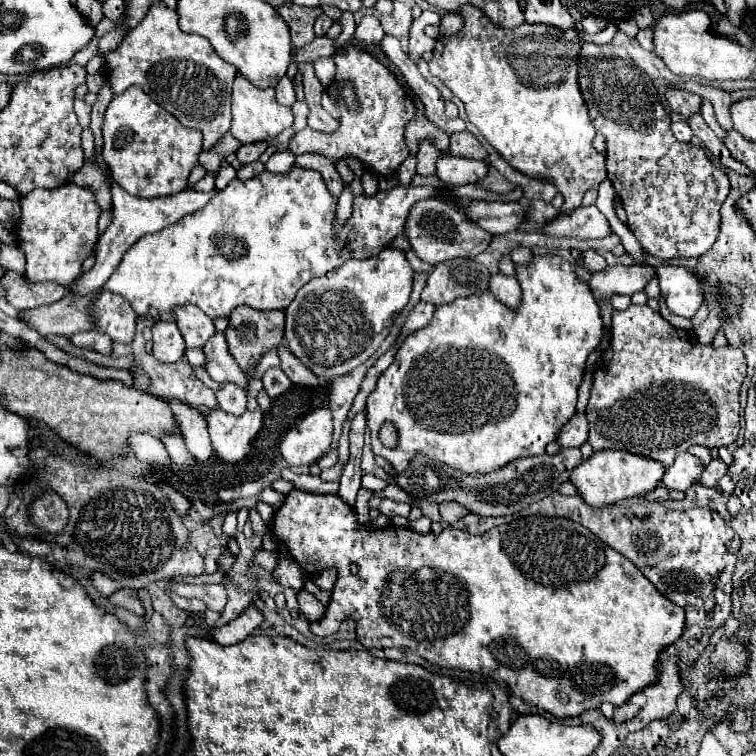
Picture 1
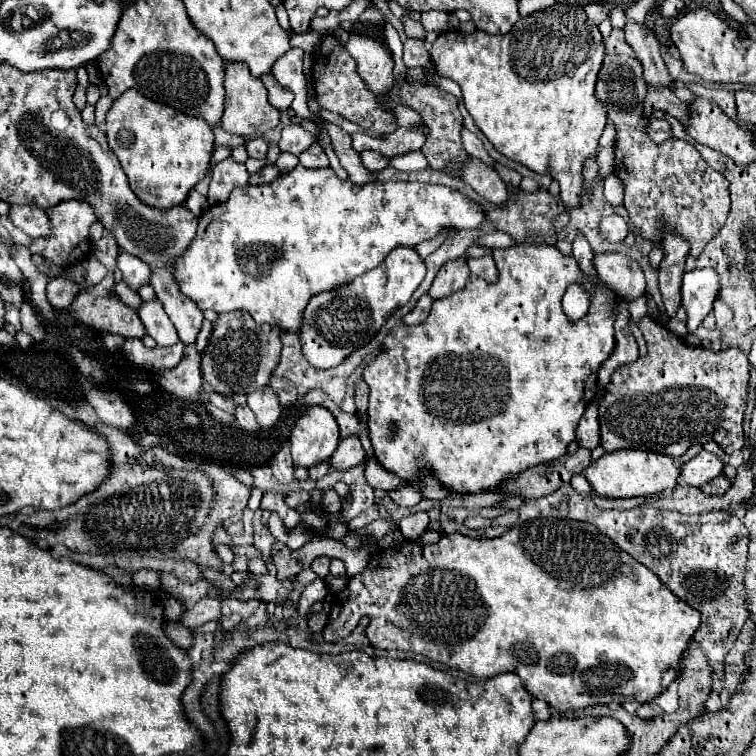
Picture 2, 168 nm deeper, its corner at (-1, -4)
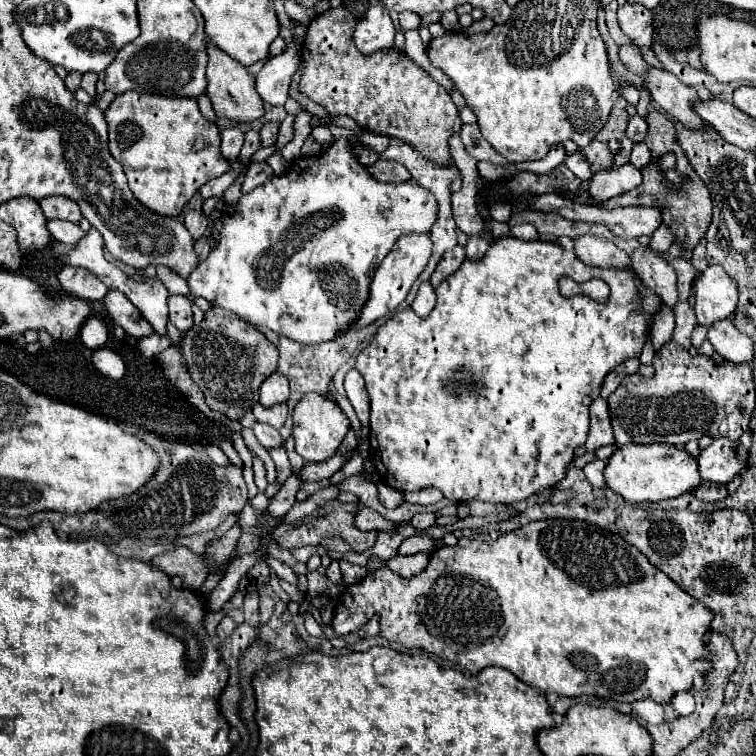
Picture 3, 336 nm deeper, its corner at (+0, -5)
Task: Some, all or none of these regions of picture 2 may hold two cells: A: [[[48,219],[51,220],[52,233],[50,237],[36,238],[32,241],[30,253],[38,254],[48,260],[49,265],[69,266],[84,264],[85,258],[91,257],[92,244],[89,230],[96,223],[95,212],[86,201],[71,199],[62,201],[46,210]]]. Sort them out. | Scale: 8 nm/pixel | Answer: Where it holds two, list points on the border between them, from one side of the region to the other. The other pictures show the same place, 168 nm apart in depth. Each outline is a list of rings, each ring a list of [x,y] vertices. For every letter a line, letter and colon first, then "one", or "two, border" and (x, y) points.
A: one

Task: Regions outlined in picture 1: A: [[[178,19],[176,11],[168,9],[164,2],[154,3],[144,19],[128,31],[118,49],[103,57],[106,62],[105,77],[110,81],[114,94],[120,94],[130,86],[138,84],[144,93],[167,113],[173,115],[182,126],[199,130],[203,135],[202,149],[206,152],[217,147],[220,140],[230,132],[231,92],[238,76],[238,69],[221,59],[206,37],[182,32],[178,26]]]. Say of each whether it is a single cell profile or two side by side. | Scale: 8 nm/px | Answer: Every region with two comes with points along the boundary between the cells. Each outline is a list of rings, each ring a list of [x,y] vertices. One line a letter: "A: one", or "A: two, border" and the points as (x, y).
A: one

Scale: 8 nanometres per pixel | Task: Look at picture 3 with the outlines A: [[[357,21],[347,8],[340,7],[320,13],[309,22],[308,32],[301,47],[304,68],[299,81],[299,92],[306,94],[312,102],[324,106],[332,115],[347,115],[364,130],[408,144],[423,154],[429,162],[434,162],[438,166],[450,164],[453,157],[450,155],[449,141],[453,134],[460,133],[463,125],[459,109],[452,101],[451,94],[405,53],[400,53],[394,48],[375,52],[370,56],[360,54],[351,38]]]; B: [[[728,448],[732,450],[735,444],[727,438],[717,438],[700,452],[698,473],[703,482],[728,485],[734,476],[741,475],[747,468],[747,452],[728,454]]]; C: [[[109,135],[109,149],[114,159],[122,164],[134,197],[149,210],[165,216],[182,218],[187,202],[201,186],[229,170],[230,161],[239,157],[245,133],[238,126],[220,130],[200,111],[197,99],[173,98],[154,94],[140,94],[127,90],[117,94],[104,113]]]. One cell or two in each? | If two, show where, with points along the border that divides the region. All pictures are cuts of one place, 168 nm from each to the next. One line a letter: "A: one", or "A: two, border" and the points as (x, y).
A: one
B: one
C: two, border (221, 130), (220, 154), (229, 162)

